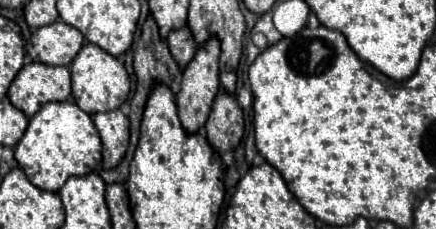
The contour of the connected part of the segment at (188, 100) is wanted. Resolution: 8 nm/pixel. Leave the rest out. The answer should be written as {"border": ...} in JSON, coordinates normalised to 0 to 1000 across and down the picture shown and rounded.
{"border":[[[479,162],[420,301],[415,389],[406,406],[406,467],[411,467],[411,520],[433,581],[452,581],[470,546],[489,432],[502,406],[502,231],[507,231],[502,170]]]}

